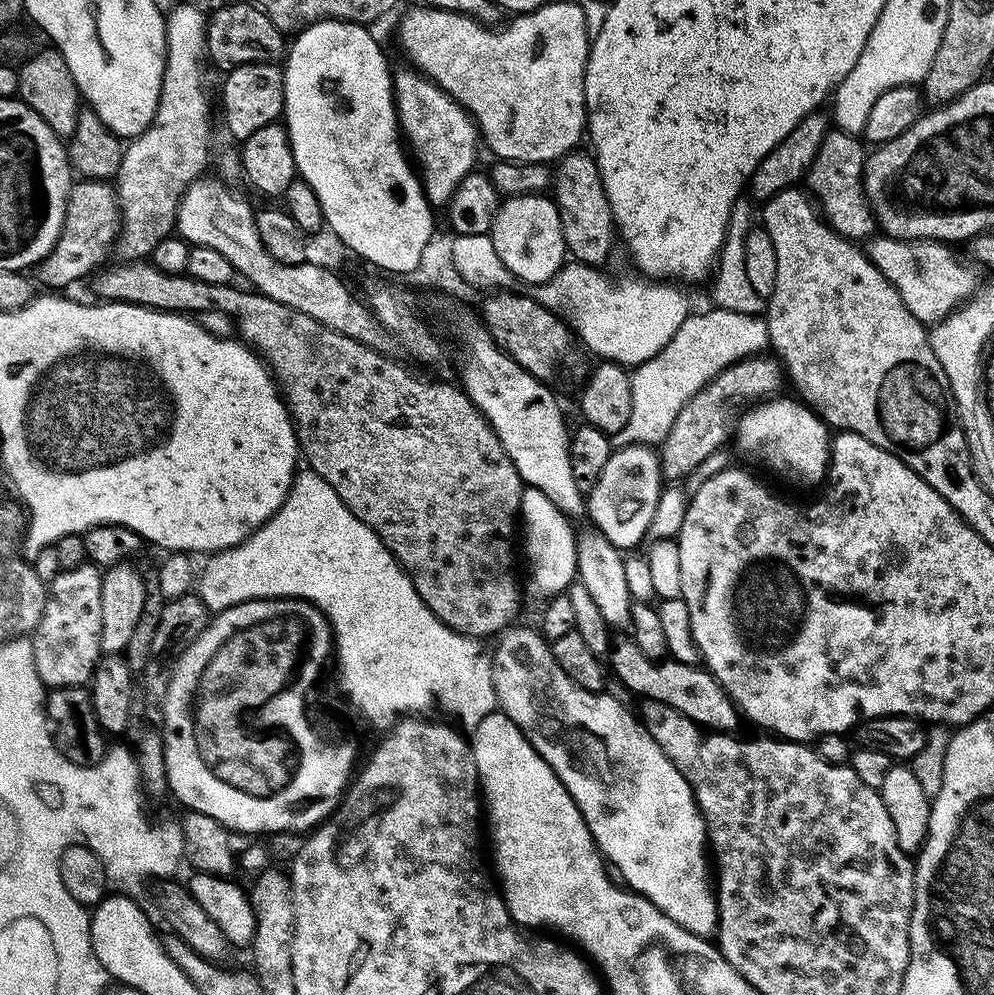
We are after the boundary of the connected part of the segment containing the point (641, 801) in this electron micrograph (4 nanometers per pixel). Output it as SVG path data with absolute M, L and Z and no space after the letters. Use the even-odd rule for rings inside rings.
M509 627L499 637L499 640L501 639L500 645L497 646L496 652L494 651L492 677L494 678L494 690L496 691L496 703L499 711L508 715L523 730L524 737L532 743L534 750L538 750L538 754L542 754L542 758L546 758L546 762L552 767L554 774L558 774L562 786L566 786L570 798L574 798L574 802L578 806L578 810L582 814L582 818L586 822L590 834L596 839L597 848L606 857L607 863L614 863L615 866L618 866L619 870L622 870L624 884L631 891L635 892L637 896L645 896L659 912L666 914L674 922L678 922L678 926L690 930L695 936L705 938L715 937L716 893L714 891L714 876L710 871L708 828L704 825L704 816L696 805L692 787L686 782L686 778L682 778L682 774L678 774L678 766L674 766L674 762L670 762L670 758L666 758L662 746L658 746L658 742L654 742L654 738L648 733L647 728L644 727L643 723L633 713L632 717L614 697L608 696L609 694L588 692L585 688L578 687L568 677L566 670L562 670L562 666L558 666L558 662L552 653L551 643L545 640L535 627L516 627Z

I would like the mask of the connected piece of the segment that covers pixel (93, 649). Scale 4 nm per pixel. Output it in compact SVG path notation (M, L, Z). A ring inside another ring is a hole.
M85 562L47 581L48 597L42 618L31 633L34 666L45 689L79 688L91 681L96 665L102 659L102 572L95 564Z

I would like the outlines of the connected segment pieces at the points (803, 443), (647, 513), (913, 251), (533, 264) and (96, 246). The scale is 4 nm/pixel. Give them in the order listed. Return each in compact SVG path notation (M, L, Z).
M780 399L757 402L740 413L734 429L736 448L800 484L819 485L828 472L829 425L809 405L808 409L796 400Z
M630 444L615 449L606 462L605 469L599 474L598 482L587 493L587 517L591 518L589 521L593 527L603 533L612 545L627 550L645 539L661 487L660 458L653 447Z
M883 234L873 235L863 245L870 262L874 262L874 266L882 270L886 282L898 290L906 310L925 326L939 324L961 304L971 301L978 291L977 269L967 259L956 260L948 248L951 247L947 243L938 240L899 240Z
M547 195L507 197L496 211L490 235L502 262L517 281L539 286L566 263L562 222L555 203Z
M80 178L77 181L68 190L64 225L58 234L58 242L54 242L44 259L34 268L35 279L40 279L48 290L68 290L64 288L78 283L83 276L91 277L107 261L104 259L108 251L113 251L120 235L122 217L115 187L107 180Z

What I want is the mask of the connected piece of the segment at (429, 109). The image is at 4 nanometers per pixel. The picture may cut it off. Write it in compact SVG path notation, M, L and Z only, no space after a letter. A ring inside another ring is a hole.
M411 66L396 68L392 78L392 91L396 98L396 121L415 163L418 165L418 175L424 186L424 193L433 209L440 210L447 205L449 199L462 182L477 167L476 144L478 148L478 133L476 121L450 94L446 94L435 82L416 71Z

